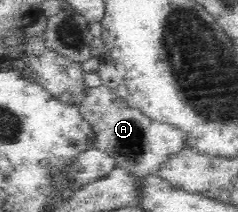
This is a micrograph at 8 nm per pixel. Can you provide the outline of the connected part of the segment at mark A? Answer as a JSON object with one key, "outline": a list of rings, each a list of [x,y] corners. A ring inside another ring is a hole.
{"outline":[[[91,80],[84,91],[82,102],[77,104],[84,120],[92,125],[95,134],[93,148],[110,153],[116,159],[116,166],[130,169],[137,175],[146,177],[158,174],[160,165],[169,154],[183,147],[185,134],[171,124],[154,121],[126,101],[106,85]]]}

